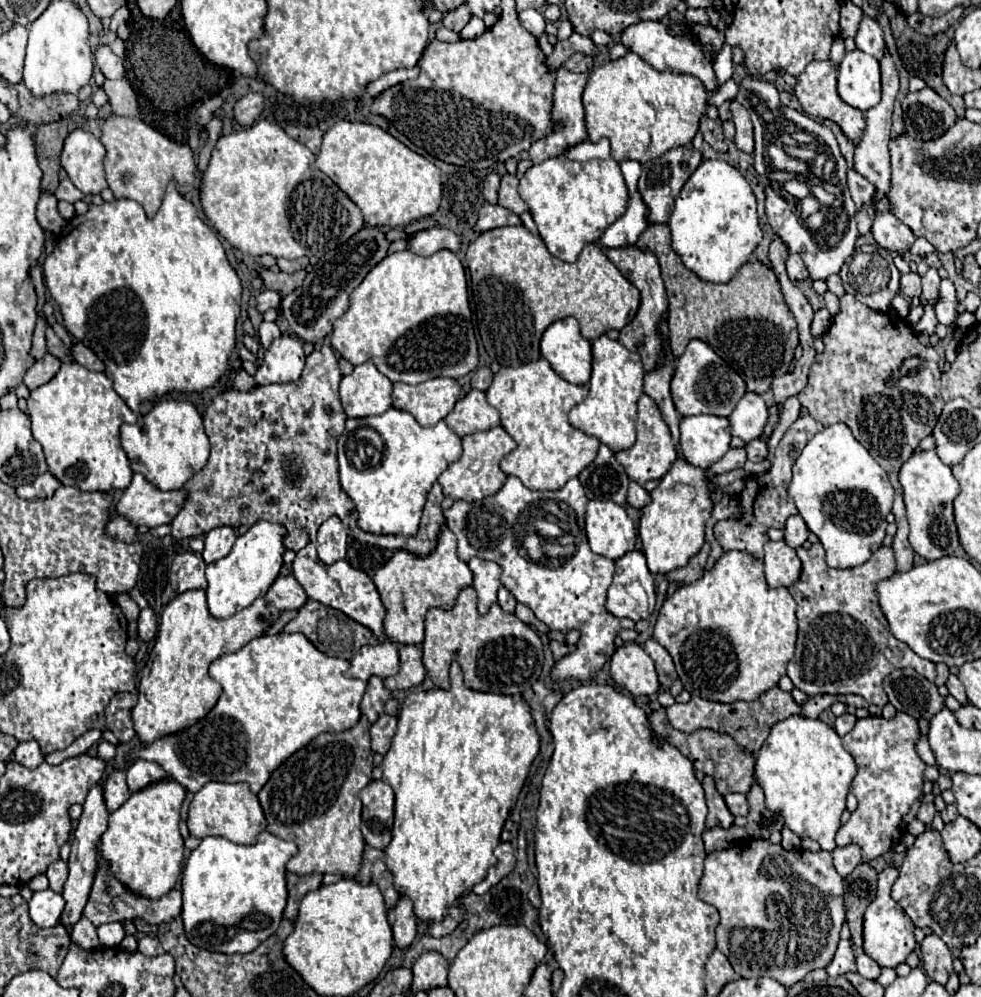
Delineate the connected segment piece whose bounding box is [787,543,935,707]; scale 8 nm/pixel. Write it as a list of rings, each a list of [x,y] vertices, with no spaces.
[[[821,543],[811,545],[811,549],[797,549],[803,563],[799,579],[789,587],[789,593],[797,601],[799,637],[793,659],[787,665],[787,675],[797,689],[807,695],[829,693],[829,695],[861,695],[867,703],[881,707],[881,679],[885,679],[893,669],[911,667],[930,682],[935,681],[935,667],[931,661],[917,657],[905,643],[897,641],[889,631],[889,623],[879,607],[879,595],[875,591],[877,583],[889,579],[895,573],[895,557],[891,547],[879,547],[871,559],[859,567],[851,569],[831,569],[825,563],[825,549]]]

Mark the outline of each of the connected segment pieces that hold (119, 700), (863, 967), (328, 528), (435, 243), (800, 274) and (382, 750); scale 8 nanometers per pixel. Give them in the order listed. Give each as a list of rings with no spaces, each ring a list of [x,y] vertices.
[[[117,693],[105,709],[107,729],[111,729],[121,743],[127,743],[135,737],[133,719],[131,719],[131,709],[135,707],[135,703],[137,703],[137,695]]]
[[[859,955],[857,957],[857,973],[859,975],[863,975],[865,979],[871,979],[871,981],[875,981],[877,977],[879,977],[879,973],[881,973],[881,967],[869,957],[869,955]]]
[[[329,517],[317,533],[317,553],[325,565],[331,565],[339,559],[345,559],[347,547],[347,531],[339,519]]]
[[[445,227],[425,229],[411,237],[407,249],[411,249],[417,255],[423,255],[423,257],[429,257],[441,249],[449,249],[449,251],[457,253],[461,249],[461,235],[457,235],[455,231],[445,229]]]
[[[791,253],[791,255],[787,257],[787,275],[789,275],[789,279],[795,279],[795,281],[803,281],[803,279],[809,277],[801,255]]]
[[[381,715],[369,728],[371,751],[385,755],[391,745],[391,739],[395,735],[395,729],[397,729],[397,717],[395,715]]]

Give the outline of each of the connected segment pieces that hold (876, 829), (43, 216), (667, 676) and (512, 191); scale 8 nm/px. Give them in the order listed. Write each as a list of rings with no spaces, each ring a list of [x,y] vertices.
[[[897,713],[895,719],[857,719],[855,727],[843,737],[845,749],[853,755],[857,763],[857,777],[851,783],[851,793],[855,785],[859,807],[839,829],[837,845],[847,847],[851,843],[857,843],[863,851],[863,863],[871,863],[883,857],[901,843],[901,837],[905,833],[903,817],[909,813],[915,799],[923,793],[925,763],[915,751],[917,735],[917,721],[905,713]]]
[[[47,191],[41,193],[41,199],[37,203],[37,221],[45,231],[51,231],[51,233],[59,233],[63,229],[65,221],[57,213],[57,199],[53,193],[47,193]]]
[[[649,637],[643,647],[645,647],[647,655],[655,661],[655,667],[657,667],[661,685],[663,685],[665,689],[669,689],[671,683],[677,679],[677,671],[675,671],[675,665],[673,665],[673,659],[671,659],[669,651],[667,651],[665,647],[661,647],[653,637]]]
[[[509,173],[503,175],[501,177],[501,187],[499,187],[499,201],[497,203],[501,207],[505,207],[509,211],[515,211],[517,215],[521,215],[521,213],[527,211],[527,205],[523,203],[523,199],[517,193],[517,183],[519,183],[517,175],[509,175]]]

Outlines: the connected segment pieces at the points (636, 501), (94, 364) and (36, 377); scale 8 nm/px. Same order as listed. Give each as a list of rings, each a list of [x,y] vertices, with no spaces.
[[[631,481],[631,483],[629,483],[627,501],[629,501],[629,505],[633,505],[633,507],[641,509],[641,507],[643,507],[643,505],[647,505],[651,499],[649,499],[649,493],[647,493],[645,489],[641,489],[641,485],[639,485],[639,483]]]
[[[77,341],[73,345],[73,359],[91,371],[105,371],[105,363],[89,347],[85,347],[81,341]]]
[[[47,353],[43,359],[35,361],[35,363],[27,369],[23,381],[25,381],[25,385],[29,387],[29,391],[33,391],[35,387],[39,387],[39,385],[43,385],[43,383],[49,383],[49,381],[57,375],[59,367],[61,367],[61,361],[59,361],[55,355]]]

